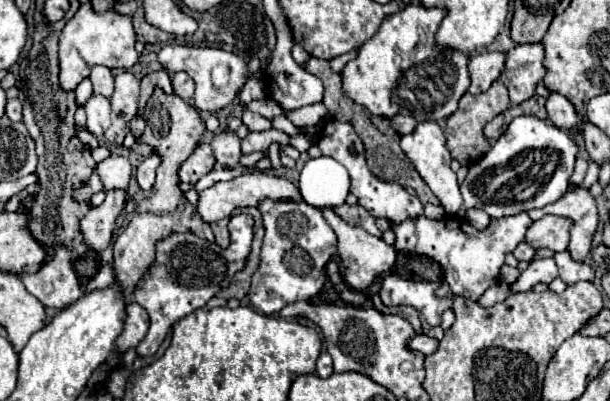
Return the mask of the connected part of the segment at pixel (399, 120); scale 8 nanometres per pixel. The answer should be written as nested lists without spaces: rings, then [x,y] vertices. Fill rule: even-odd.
[[[398,114],[398,116],[392,118],[392,124],[394,124],[394,130],[404,136],[404,134],[412,134],[412,132],[416,130],[418,120],[414,120],[412,116],[402,116],[402,114]]]

